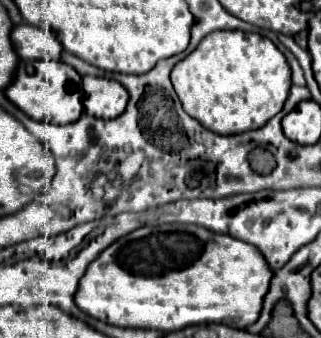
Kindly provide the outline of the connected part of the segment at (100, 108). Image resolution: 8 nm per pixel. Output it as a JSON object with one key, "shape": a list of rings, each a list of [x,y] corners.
{"shape":[[[84,76],[82,88],[84,88],[84,108],[90,116],[116,118],[126,110],[130,96],[120,82]]]}

